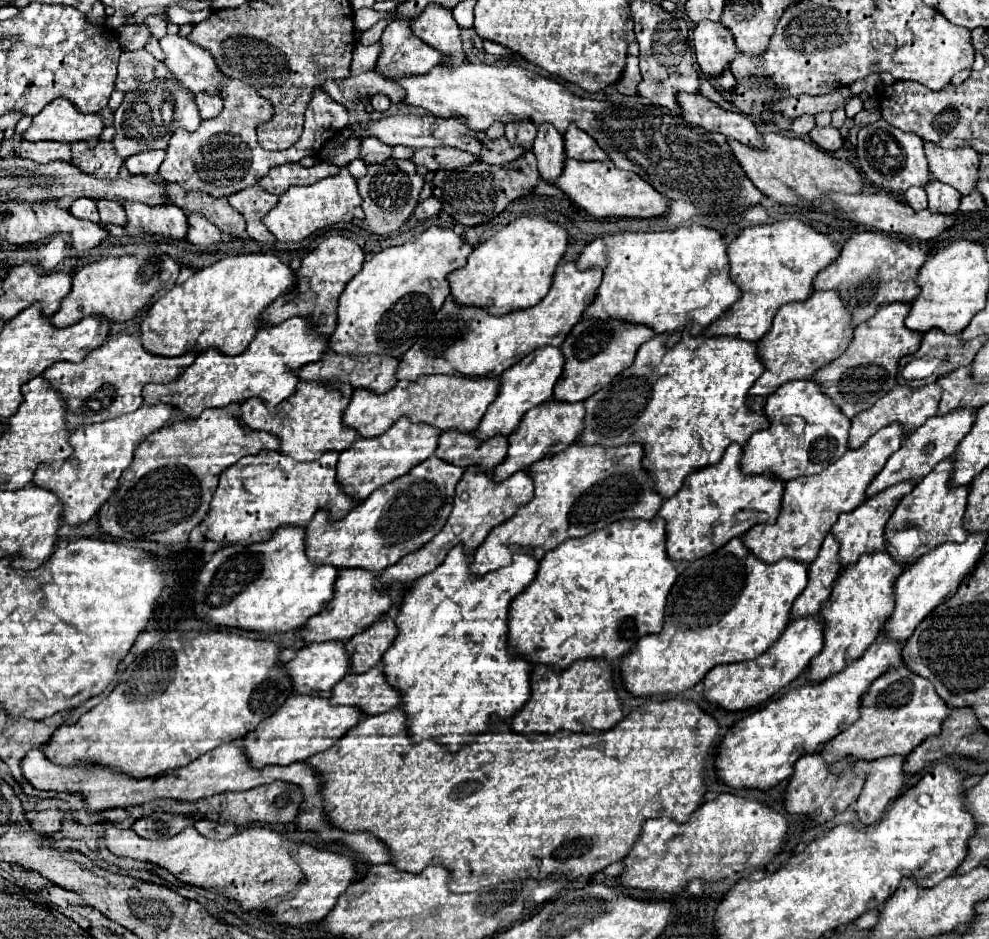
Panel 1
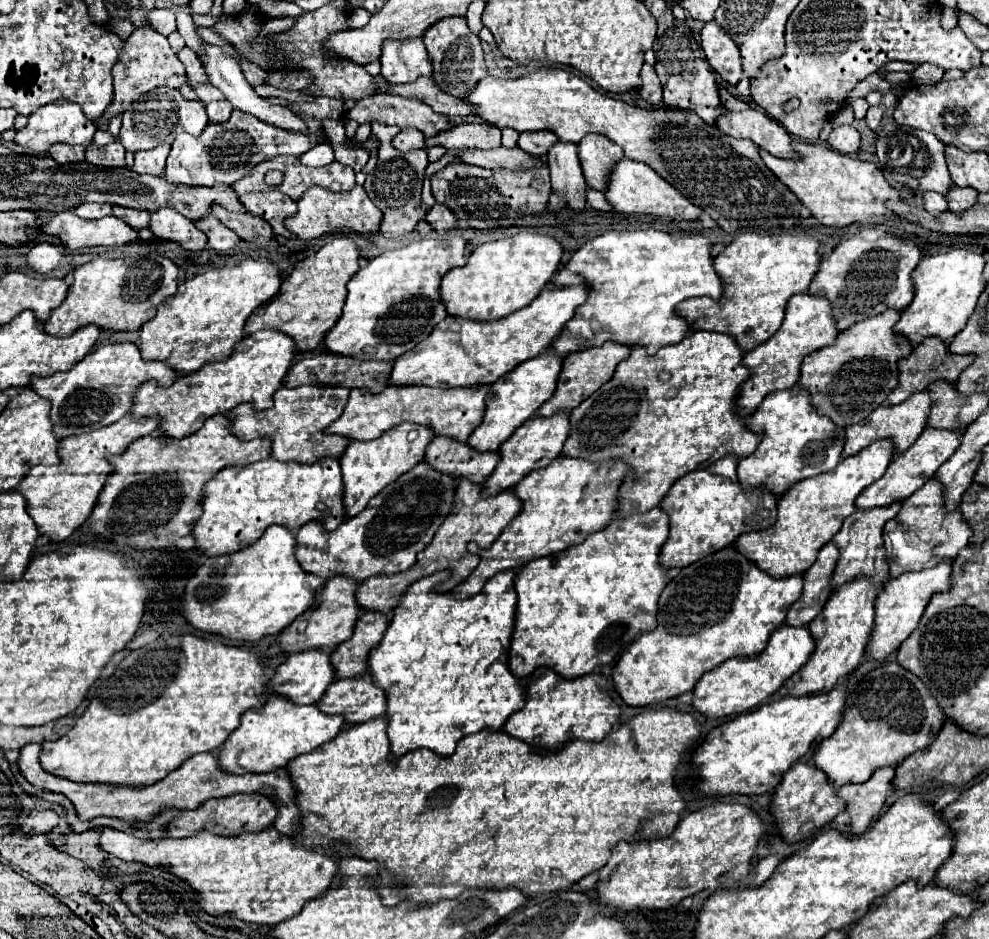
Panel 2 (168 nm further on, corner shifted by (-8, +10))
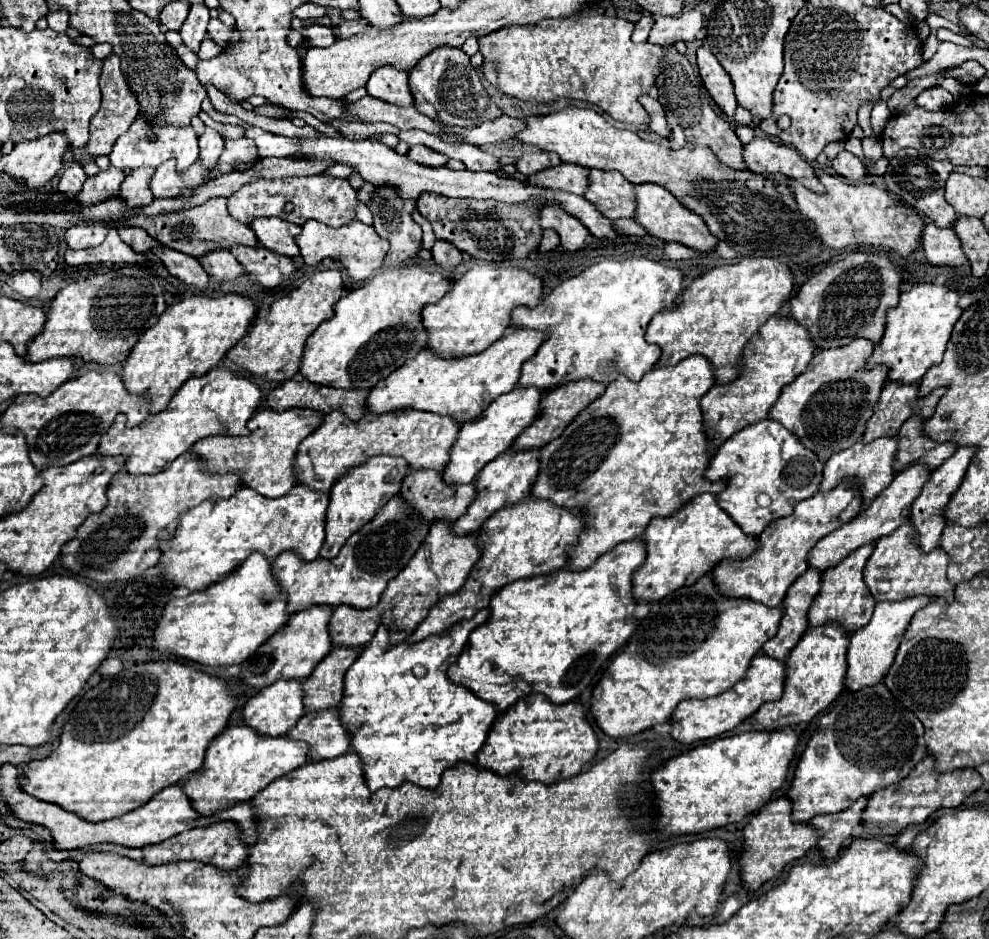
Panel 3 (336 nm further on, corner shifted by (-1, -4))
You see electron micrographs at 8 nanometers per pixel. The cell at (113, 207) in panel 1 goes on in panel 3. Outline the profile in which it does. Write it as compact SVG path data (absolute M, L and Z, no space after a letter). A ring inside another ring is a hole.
M119 226L119 236L123 242L127 242L135 252L147 252L149 248L159 246L155 238L151 238L143 228L133 228L133 226Z

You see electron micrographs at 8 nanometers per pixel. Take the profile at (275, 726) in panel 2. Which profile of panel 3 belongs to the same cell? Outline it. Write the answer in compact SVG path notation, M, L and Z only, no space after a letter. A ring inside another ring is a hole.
M231 726L219 734L207 748L203 766L185 780L185 794L193 800L199 814L211 816L211 812L237 802L251 800L257 792L269 786L283 774L309 762L309 746L303 740L289 736L259 734L251 726Z

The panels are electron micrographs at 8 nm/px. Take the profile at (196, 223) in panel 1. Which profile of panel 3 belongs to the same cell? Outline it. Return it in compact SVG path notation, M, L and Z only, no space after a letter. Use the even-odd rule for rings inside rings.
M211 250L211 254L205 254L203 258L199 258L199 262L207 270L207 274L217 282L233 280L243 274L243 266L229 250Z

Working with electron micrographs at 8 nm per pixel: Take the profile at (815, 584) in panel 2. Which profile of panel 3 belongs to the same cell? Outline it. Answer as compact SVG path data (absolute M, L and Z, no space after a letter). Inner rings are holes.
M809 568L793 582L781 604L785 614L781 618L779 632L763 646L761 650L763 654L777 660L785 660L789 656L789 652L797 646L797 642L809 628L807 612L815 596L819 594L819 588L821 588L821 570L817 568Z

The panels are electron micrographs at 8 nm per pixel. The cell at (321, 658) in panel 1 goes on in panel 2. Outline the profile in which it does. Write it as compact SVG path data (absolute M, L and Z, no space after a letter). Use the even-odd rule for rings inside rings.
M304 650L298 654L290 654L286 662L278 666L274 678L268 682L268 688L274 694L280 694L292 700L294 704L304 706L304 704L316 704L326 692L326 688L332 684L332 680L334 680L334 668L330 664L330 654L324 650Z

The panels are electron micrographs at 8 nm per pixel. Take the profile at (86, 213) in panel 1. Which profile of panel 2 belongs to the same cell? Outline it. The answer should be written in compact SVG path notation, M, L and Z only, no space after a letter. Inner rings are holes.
M86 202L86 204L80 204L78 208L72 210L76 216L84 218L84 220L98 220L98 218L104 218L104 216L110 216L112 214L112 206L110 204L96 204L96 202Z

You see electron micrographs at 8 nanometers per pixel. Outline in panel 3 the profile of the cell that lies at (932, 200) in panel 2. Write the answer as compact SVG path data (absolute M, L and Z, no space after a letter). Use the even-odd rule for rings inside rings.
M935 222L925 224L923 236L923 250L929 260L929 264L947 264L947 266L957 266L961 274L969 274L971 266L961 252L961 244L957 234L951 228L939 228Z

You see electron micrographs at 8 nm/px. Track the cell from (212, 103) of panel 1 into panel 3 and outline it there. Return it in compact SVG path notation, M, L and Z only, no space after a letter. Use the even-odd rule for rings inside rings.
M205 128L205 132L199 136L199 148L201 148L199 158L205 168L215 168L221 152L223 152L223 144L225 144L225 140L217 130Z

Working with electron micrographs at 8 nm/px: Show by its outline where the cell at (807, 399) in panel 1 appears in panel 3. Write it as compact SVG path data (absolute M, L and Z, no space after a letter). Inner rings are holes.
M765 418L753 426L745 426L735 438L729 438L719 446L705 478L729 478L727 488L719 494L721 508L745 534L759 536L771 520L789 516L797 502L819 492L823 464L825 462L813 450L807 450L807 446L803 446L803 442L783 424Z

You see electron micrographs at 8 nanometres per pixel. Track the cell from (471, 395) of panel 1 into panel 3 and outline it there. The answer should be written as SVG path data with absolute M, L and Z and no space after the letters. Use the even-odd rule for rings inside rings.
M333 410L325 416L317 432L309 434L297 452L295 474L301 484L311 490L329 492L337 478L349 468L363 464L375 454L403 456L411 468L433 468L443 470L449 462L449 450L457 440L459 422L451 416L439 416L423 410L395 410L387 414L367 412L359 422L351 422L343 412Z

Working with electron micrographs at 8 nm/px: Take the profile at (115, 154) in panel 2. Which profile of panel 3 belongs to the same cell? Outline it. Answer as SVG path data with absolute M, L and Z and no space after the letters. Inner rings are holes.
M109 166L107 170L101 170L97 176L89 176L85 180L83 190L77 194L77 200L85 206L91 206L95 202L117 196L123 178L125 178L123 170L115 170L113 166Z

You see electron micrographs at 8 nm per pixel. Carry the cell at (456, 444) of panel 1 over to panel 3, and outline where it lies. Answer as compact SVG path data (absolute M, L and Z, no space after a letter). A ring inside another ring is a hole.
M411 470L401 486L399 492L411 506L411 510L415 510L417 514L423 514L423 518L427 522L439 520L439 518L447 518L447 520L457 520L461 514L467 512L469 504L475 500L477 496L477 488L475 484L447 484L443 480L443 472L435 472L435 470Z

